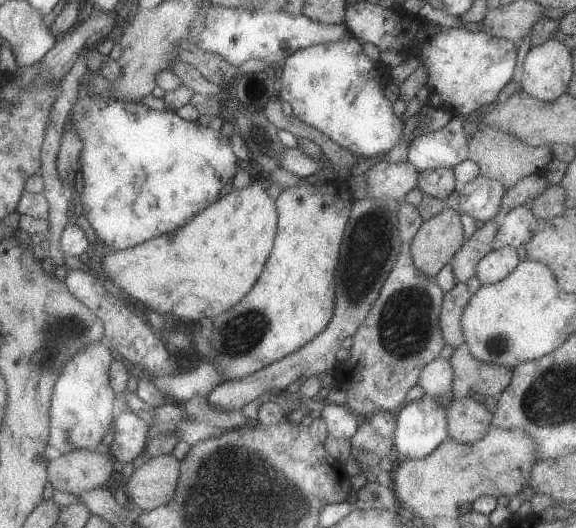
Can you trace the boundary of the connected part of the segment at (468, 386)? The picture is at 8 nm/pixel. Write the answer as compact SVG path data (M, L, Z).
M465 343L455 349L450 364L455 378L453 395L496 398L510 386L513 378L513 370L508 367L477 361Z

